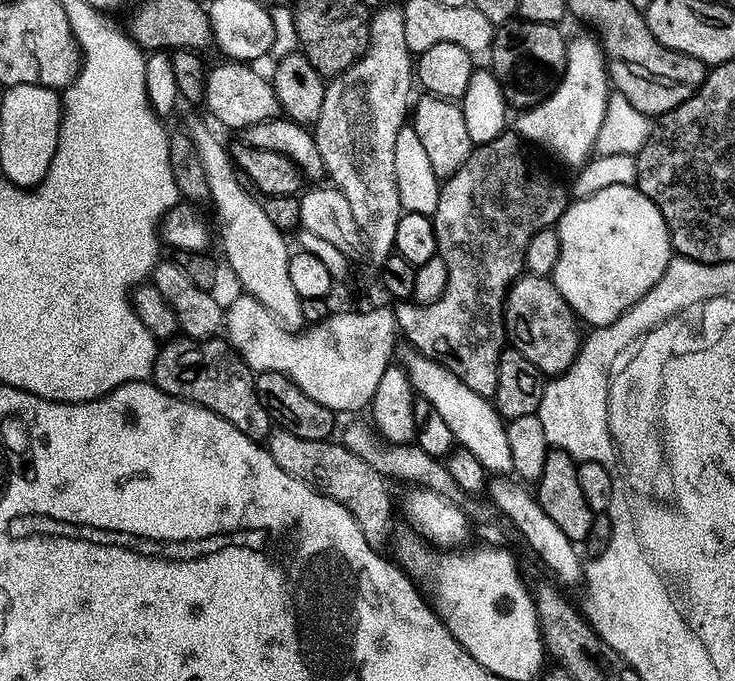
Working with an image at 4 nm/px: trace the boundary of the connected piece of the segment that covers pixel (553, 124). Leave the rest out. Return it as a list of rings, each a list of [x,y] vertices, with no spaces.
[[[595,35],[572,38],[568,40],[568,65],[558,83],[536,107],[517,115],[516,128],[526,139],[549,148],[562,163],[580,166],[593,155],[609,99],[608,65],[599,39]]]

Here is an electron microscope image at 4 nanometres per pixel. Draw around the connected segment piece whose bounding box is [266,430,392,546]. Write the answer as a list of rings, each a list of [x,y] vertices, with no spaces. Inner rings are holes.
[[[283,430],[269,432],[266,447],[274,462],[278,462],[286,474],[306,482],[324,496],[346,506],[371,544],[380,546],[387,538],[392,528],[392,496],[388,493],[390,484],[377,470],[362,462],[362,458],[356,457],[346,446],[331,439],[307,440]]]

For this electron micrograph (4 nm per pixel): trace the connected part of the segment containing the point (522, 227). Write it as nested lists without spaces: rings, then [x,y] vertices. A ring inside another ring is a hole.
[[[442,197],[438,198],[438,206],[436,213],[430,218],[434,226],[434,234],[436,235],[436,251],[446,262],[446,274],[448,281],[446,282],[446,290],[442,294],[442,298],[438,298],[433,304],[417,304],[415,302],[400,302],[395,305],[394,311],[396,313],[396,321],[398,323],[399,331],[402,333],[403,339],[408,344],[412,345],[420,353],[427,356],[435,357],[437,360],[444,364],[450,371],[453,372],[462,382],[466,384],[474,393],[485,396],[487,398],[495,397],[496,394],[496,367],[500,361],[500,354],[506,347],[504,341],[504,332],[506,333],[506,320],[498,320],[498,314],[494,316],[494,308],[498,310],[498,304],[506,304],[506,293],[512,287],[514,281],[525,271],[526,265],[522,259],[522,248],[528,248],[524,245],[526,238],[530,238],[530,232],[538,226],[544,228],[551,228],[559,221],[560,217],[564,214],[564,209],[568,207],[570,200],[504,200],[500,204],[504,204],[504,208],[494,210],[492,206],[486,204],[486,200],[474,200],[474,202],[464,202],[462,200],[444,200]],[[476,204],[483,206],[482,214],[476,214]],[[492,232],[502,232],[502,240],[500,236],[494,238]]]

